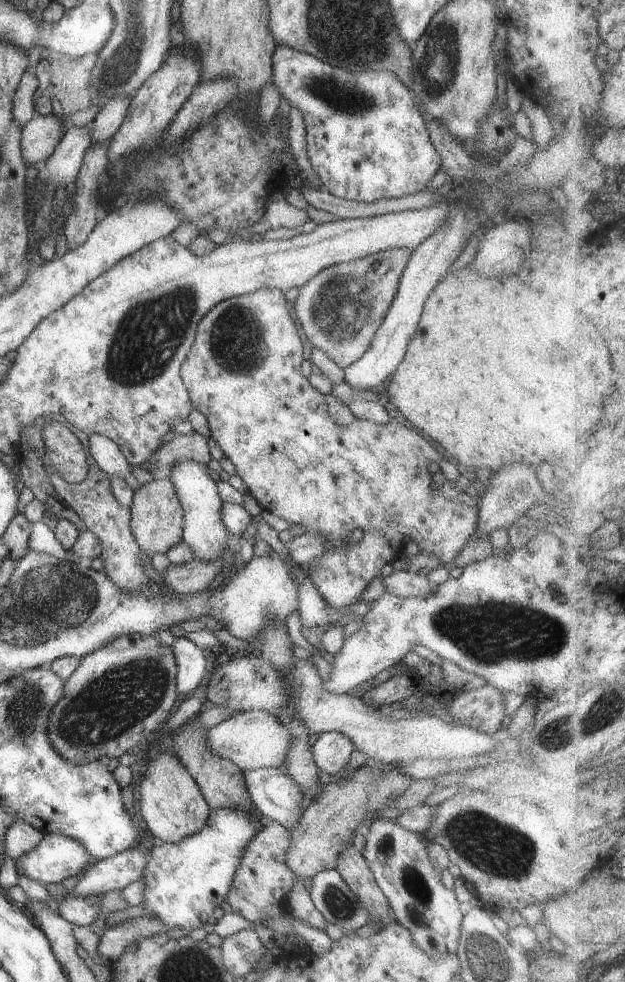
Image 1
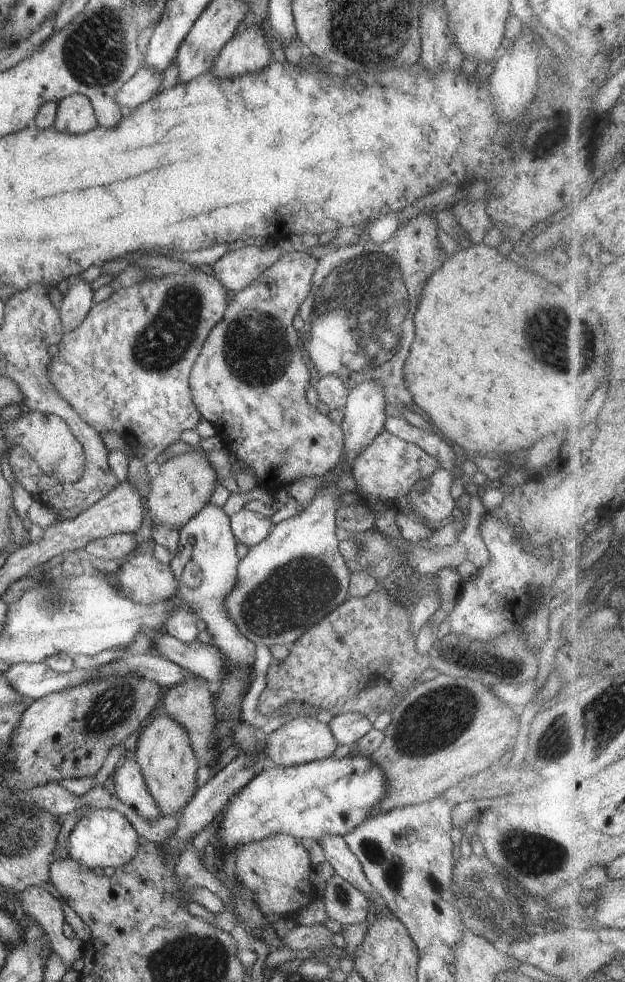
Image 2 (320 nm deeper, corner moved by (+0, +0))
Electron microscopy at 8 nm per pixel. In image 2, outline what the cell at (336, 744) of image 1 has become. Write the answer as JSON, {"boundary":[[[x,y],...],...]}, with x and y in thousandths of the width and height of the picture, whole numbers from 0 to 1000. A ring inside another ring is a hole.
{"boundary":[[[547,726],[531,730],[523,741],[539,760],[566,760],[570,754],[595,742],[595,735],[576,726]]]}

